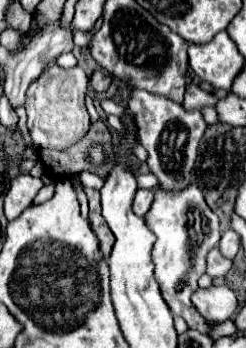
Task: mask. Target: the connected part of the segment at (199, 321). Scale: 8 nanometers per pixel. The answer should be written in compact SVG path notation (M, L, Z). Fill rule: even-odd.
M157 184L153 188L153 194L155 200L149 212L145 214L145 222L149 230L153 230L157 236L157 242L153 246L153 264L155 264L155 278L159 282L161 296L175 316L185 318L189 328L207 332L209 326L193 306L191 296L197 290L197 280L205 274L207 252L219 242L221 236L219 218L205 204L205 198L197 188L197 184L189 184L189 188L177 192L163 190Z

